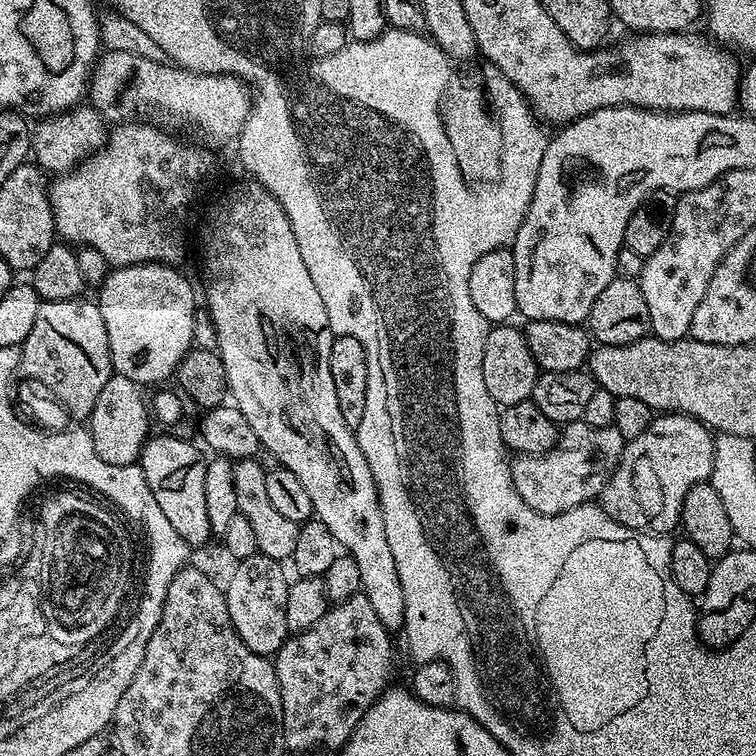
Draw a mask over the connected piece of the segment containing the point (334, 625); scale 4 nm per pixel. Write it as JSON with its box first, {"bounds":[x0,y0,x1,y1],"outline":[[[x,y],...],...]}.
{"bounds":[274,594,392,752],"outline":[[[357,594],[333,603],[324,616],[314,622],[312,628],[297,632],[294,638],[285,640],[283,646],[276,651],[274,663],[282,698],[282,740],[286,748],[292,752],[308,752],[314,747],[333,750],[343,748],[356,723],[364,717],[364,711],[385,691],[387,660],[392,656],[392,644],[388,641],[388,636],[389,629],[384,628],[378,614],[374,614],[374,606],[370,606],[363,594]]]}

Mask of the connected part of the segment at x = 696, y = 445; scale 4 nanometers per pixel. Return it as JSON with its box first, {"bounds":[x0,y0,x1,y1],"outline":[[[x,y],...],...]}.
{"bounds":[598,414,714,538],"outline":[[[660,414],[655,417],[654,426],[638,438],[627,441],[620,462],[612,469],[612,475],[604,484],[598,497],[599,507],[611,520],[616,520],[632,532],[642,532],[657,538],[663,532],[674,529],[680,522],[682,502],[695,484],[703,484],[712,475],[714,466],[714,436],[708,425],[695,420],[691,414]]]}

